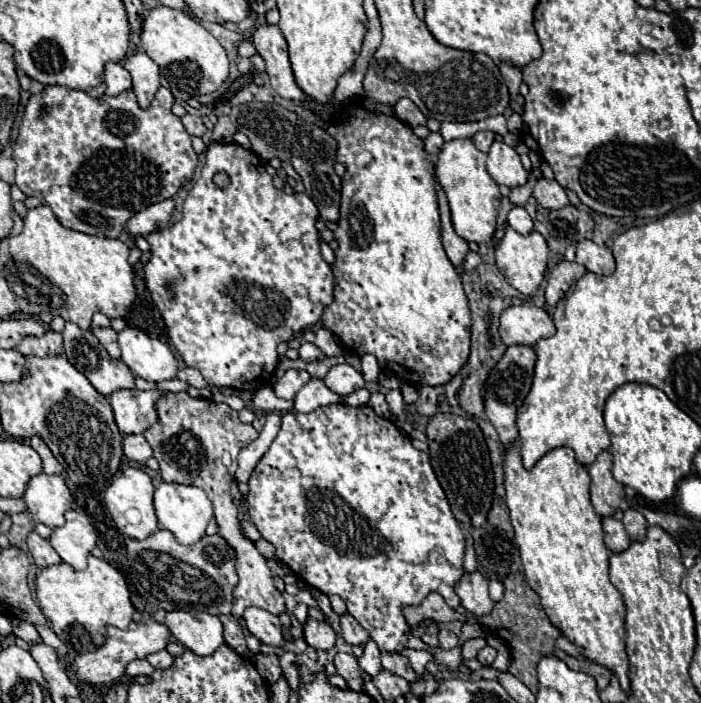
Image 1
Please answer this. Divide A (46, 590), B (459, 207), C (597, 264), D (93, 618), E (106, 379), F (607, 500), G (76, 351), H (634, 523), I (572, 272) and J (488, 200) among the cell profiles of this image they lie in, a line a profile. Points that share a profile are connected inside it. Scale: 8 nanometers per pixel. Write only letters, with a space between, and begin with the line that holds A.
A D
B J
C
E G
F
H
I

